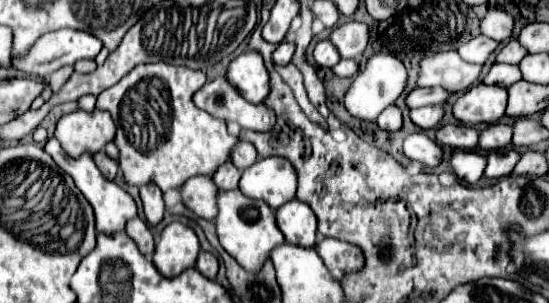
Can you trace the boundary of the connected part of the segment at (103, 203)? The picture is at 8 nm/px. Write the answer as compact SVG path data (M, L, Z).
M55 137L45 143L43 151L49 153L49 155L53 157L53 161L55 161L67 175L73 177L75 187L77 187L77 189L83 193L83 197L91 203L91 207L93 207L93 211L95 211L95 221L97 221L97 231L99 231L99 233L105 233L105 235L119 233L119 231L125 229L125 223L127 223L129 219L137 217L137 205L135 205L133 197L131 197L125 189L121 189L117 183L105 179L105 177L101 175L101 171L97 169L97 165L95 165L95 161L93 161L91 155L81 155L81 157L73 159L73 157L69 157L69 155L61 149L61 145L59 145L59 141L57 141Z

